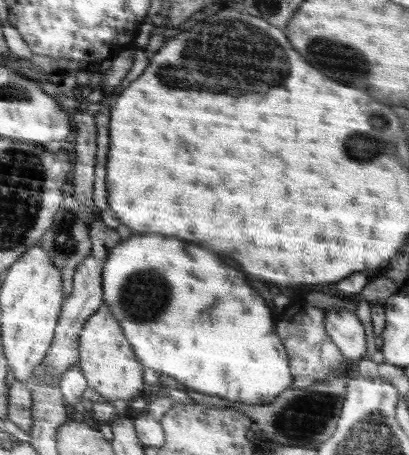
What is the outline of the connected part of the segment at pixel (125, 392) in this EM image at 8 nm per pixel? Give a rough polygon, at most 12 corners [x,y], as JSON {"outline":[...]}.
{"outline":[[107,305],[80,334],[79,368],[108,402],[131,401],[145,367]]}

